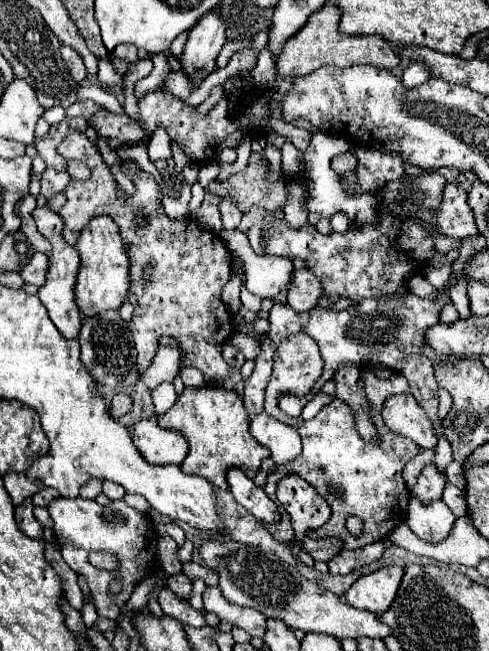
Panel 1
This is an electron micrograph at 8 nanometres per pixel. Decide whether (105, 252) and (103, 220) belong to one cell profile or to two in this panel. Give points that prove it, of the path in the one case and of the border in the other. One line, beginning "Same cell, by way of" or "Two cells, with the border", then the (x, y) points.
Same cell, by way of (108, 249)

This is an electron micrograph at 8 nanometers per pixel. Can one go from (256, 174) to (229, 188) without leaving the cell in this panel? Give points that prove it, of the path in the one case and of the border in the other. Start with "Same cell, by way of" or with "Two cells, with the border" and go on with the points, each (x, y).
Same cell, by way of (244, 187)

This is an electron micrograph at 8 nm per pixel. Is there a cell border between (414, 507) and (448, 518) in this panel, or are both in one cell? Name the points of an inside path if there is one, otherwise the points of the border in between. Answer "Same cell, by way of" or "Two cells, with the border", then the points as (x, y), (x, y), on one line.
Same cell, by way of (430, 515)

